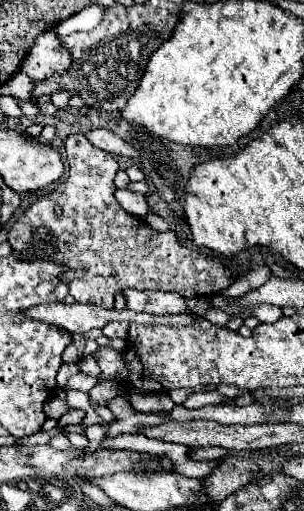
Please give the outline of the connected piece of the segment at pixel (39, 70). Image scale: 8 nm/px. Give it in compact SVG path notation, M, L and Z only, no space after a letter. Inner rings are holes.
M45 30L41 38L33 44L29 50L21 70L31 78L31 80L45 80L55 72L63 72L71 66L69 52L61 46L57 40L57 34L53 30Z

